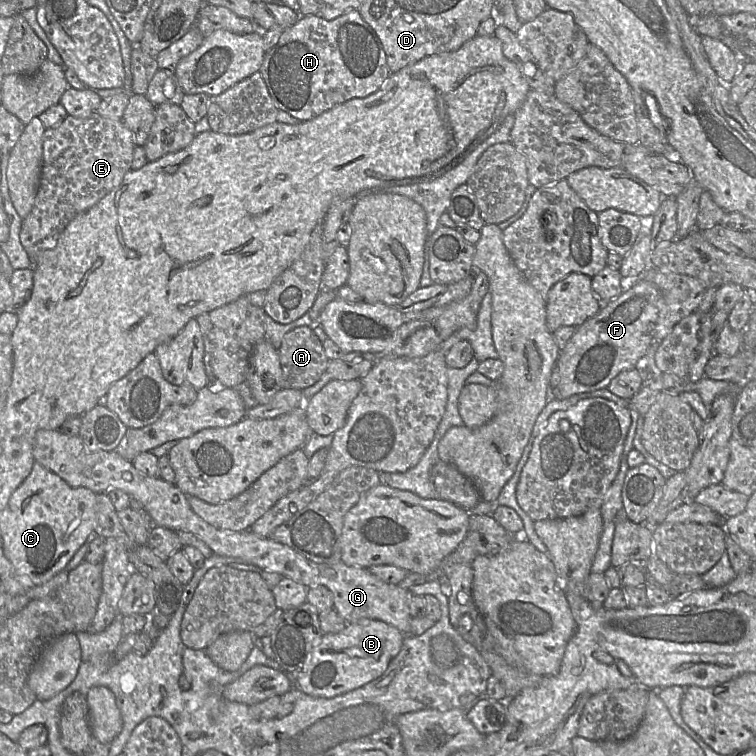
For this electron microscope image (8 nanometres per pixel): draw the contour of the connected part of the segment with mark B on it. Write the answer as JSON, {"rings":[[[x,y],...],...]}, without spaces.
{"rings":[[[364,618],[350,622],[341,632],[324,634],[320,644],[313,649],[307,666],[291,677],[303,693],[333,698],[380,677],[401,650],[404,638],[401,631],[380,620]]]}

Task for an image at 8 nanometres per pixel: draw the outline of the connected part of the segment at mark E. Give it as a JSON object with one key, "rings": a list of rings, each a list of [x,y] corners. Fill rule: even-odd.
{"rings":[[[97,112],[88,118],[68,114],[61,124],[45,130],[40,186],[31,212],[22,221],[20,232],[21,244],[33,263],[38,254],[56,246],[61,233],[78,214],[90,209],[121,184],[124,175],[132,169],[134,149],[133,134],[123,121],[102,117]]]}

